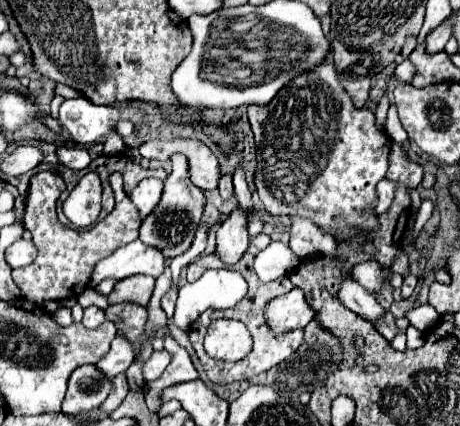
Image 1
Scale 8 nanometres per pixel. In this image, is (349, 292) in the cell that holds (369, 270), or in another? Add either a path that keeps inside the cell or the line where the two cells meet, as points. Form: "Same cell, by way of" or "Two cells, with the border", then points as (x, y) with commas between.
Two cells, with the border (351, 276), (360, 285), (363, 285), (370, 293), (374, 294)

